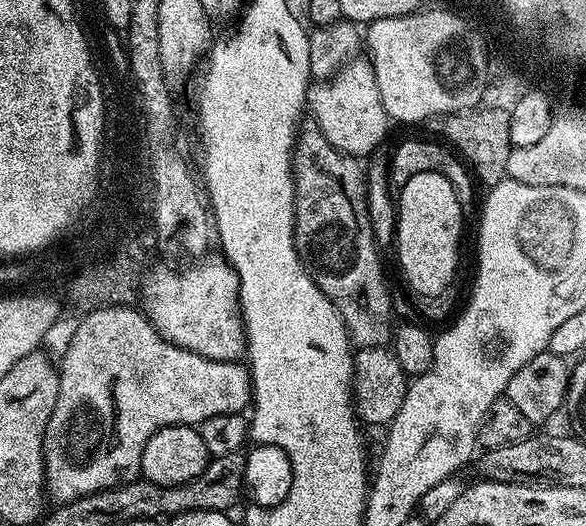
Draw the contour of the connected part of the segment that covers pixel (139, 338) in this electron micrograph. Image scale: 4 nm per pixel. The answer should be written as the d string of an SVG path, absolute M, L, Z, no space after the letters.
M137 307L95 308L79 319L72 342L60 356L56 410L42 443L49 499L65 502L132 483L139 479L140 458L152 434L177 424L200 426L216 414L245 413L251 404L250 369L245 363L209 360L168 342Z

